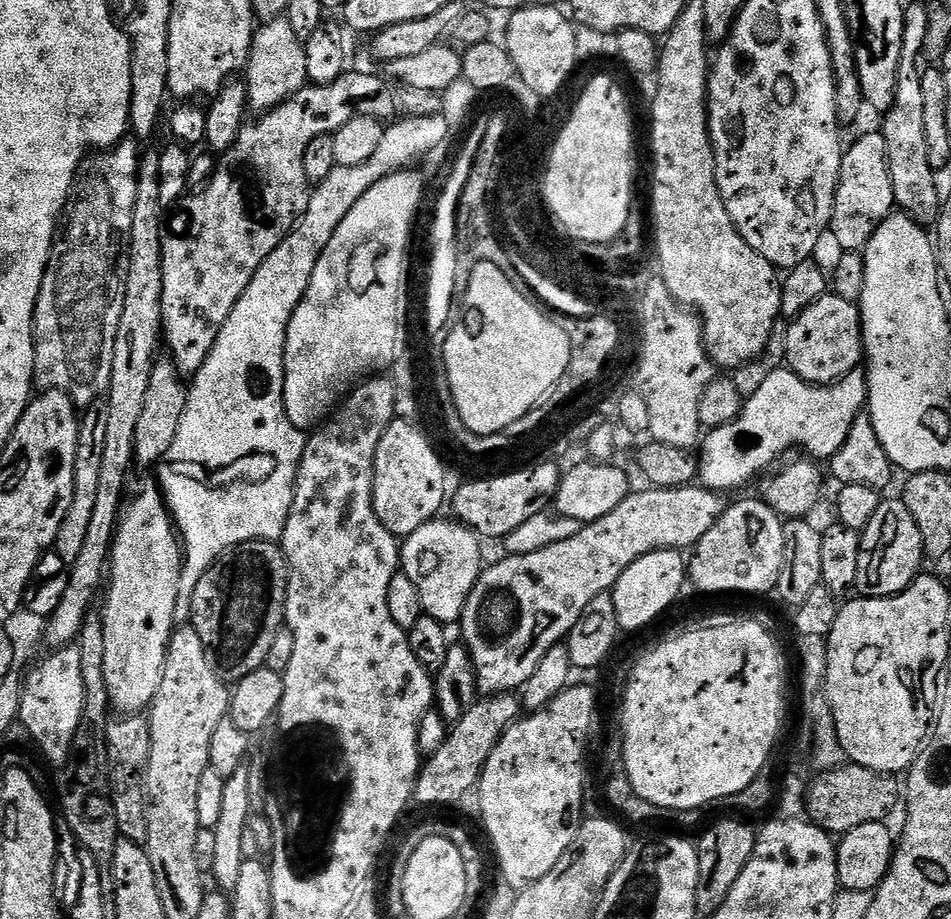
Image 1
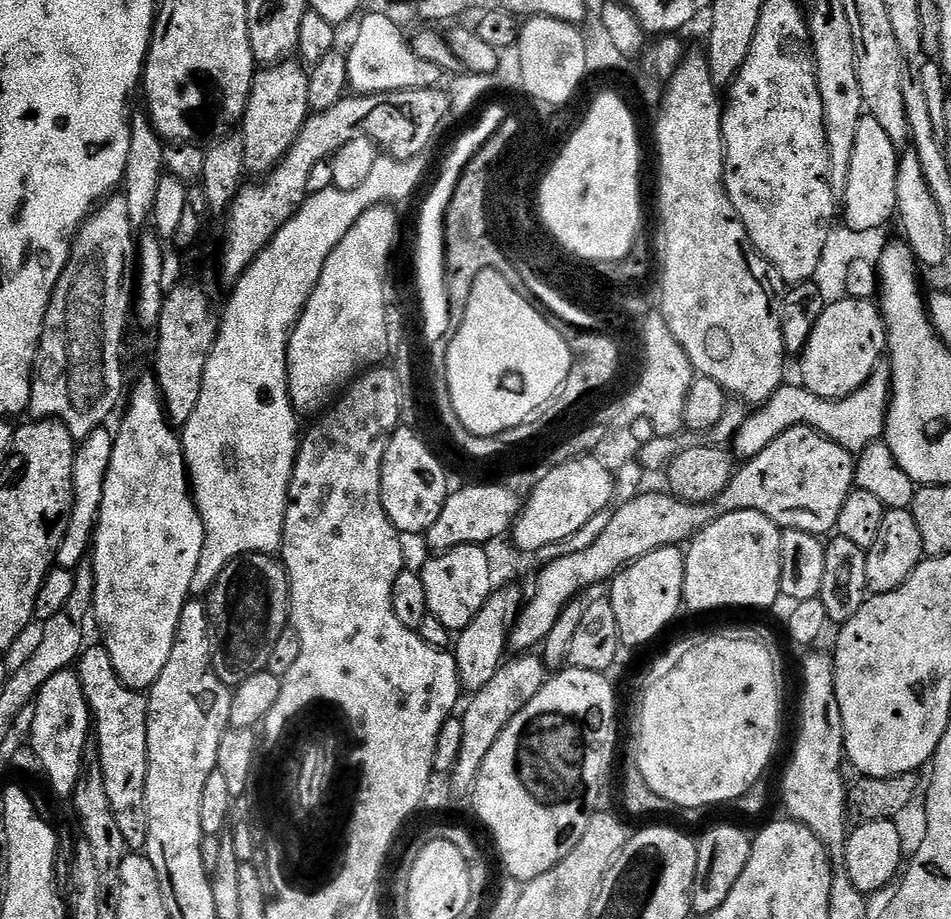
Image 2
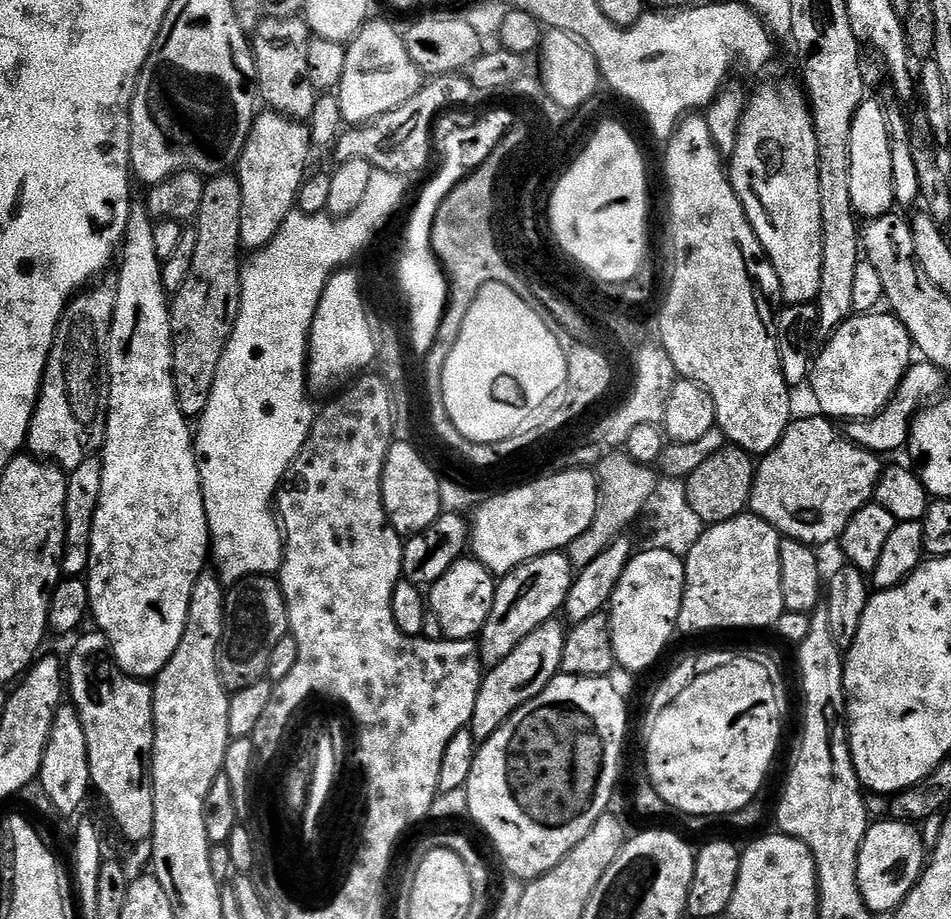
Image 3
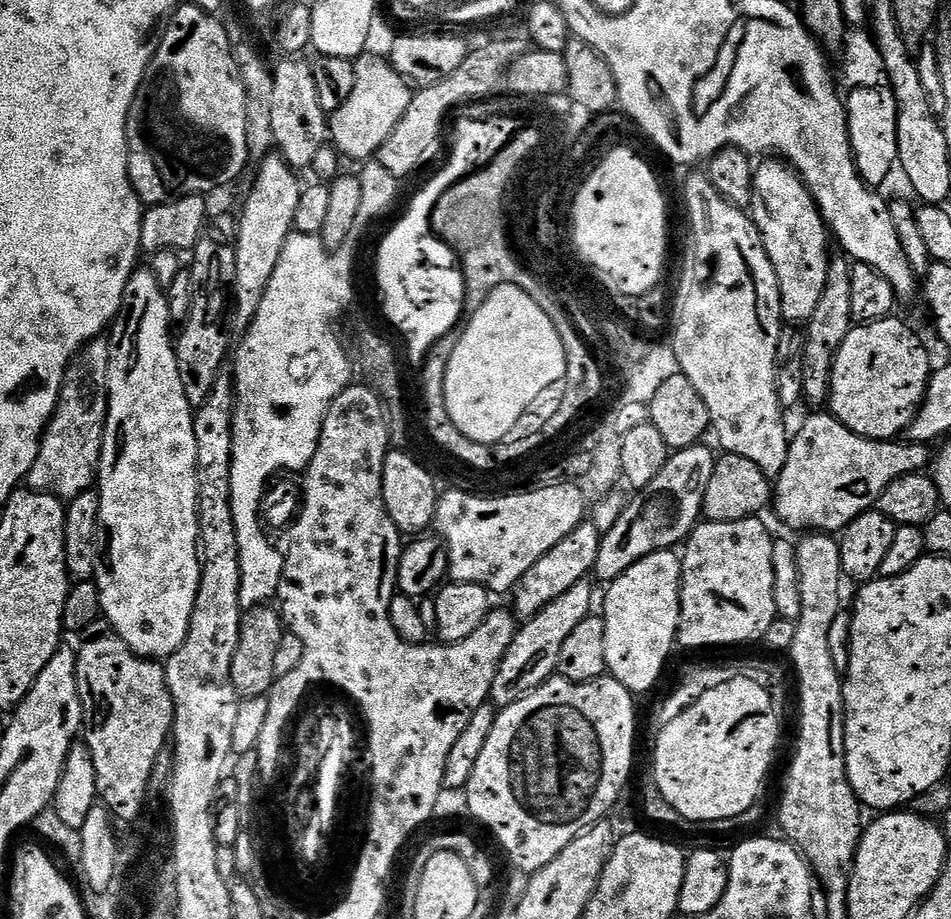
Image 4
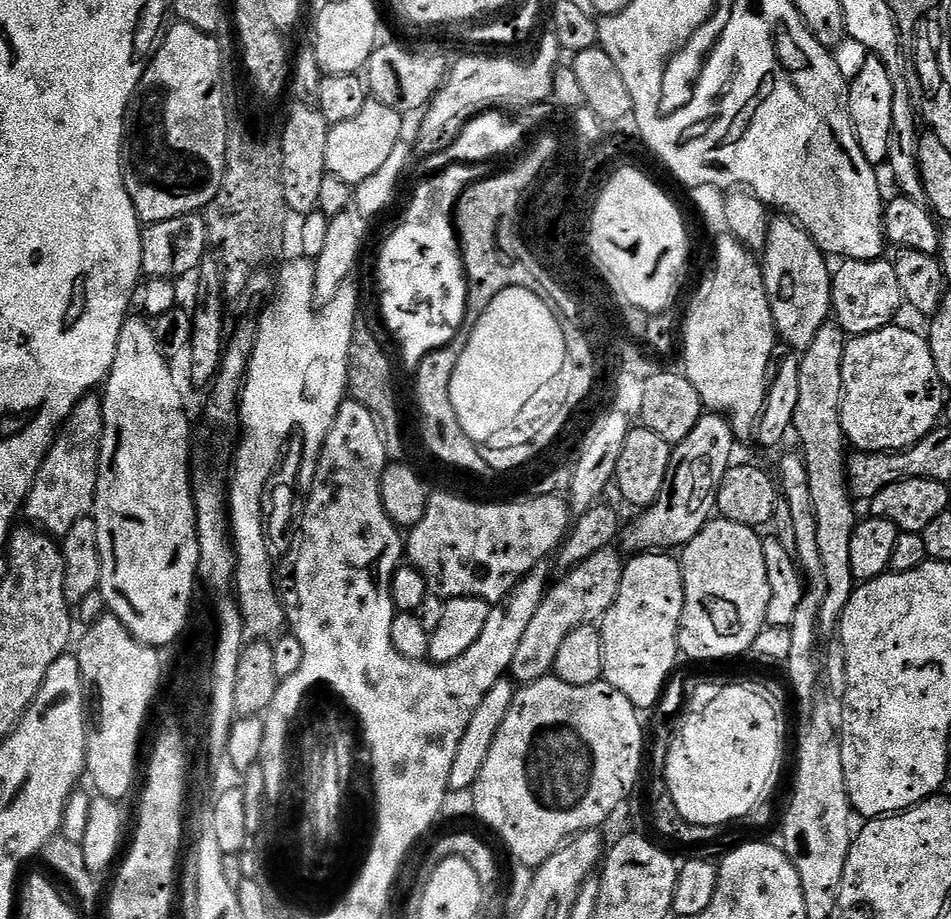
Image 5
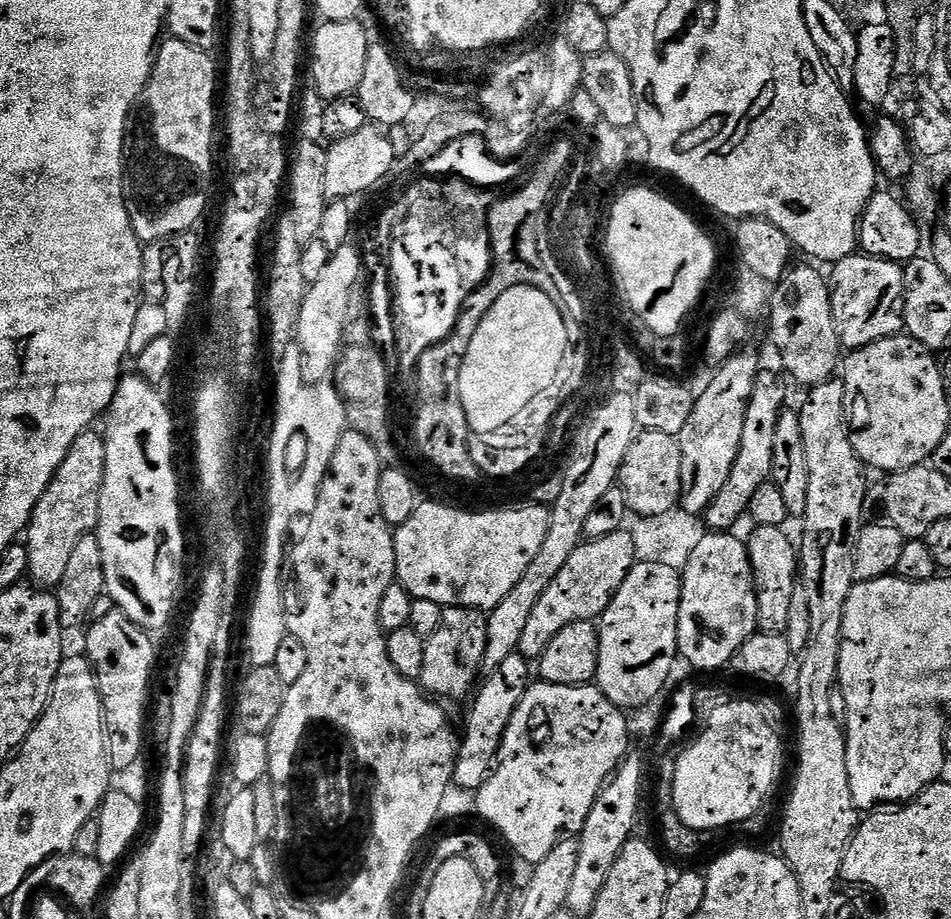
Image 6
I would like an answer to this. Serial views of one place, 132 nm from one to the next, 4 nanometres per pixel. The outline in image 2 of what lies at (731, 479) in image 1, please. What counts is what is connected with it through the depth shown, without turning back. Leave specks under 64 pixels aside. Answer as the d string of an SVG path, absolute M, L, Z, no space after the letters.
M887 359L880 360L878 366L874 366L870 378L859 390L841 400L818 398L818 394L810 394L810 390L804 387L781 386L743 422L734 439L735 455L744 460L754 458L762 454L762 450L766 450L766 446L770 446L770 442L774 442L778 434L803 424L809 424L811 428L830 438L830 442L838 442L838 446L848 452L859 454L866 450L866 446L877 443L883 437L884 423L888 417L888 401L891 398L892 366Z

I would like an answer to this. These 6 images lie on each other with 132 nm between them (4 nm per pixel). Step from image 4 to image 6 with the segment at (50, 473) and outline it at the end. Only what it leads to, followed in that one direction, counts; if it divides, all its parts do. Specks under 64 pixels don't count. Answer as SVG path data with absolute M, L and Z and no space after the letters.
M99 431L83 432L70 446L62 466L54 474L50 486L38 498L32 520L26 529L26 543L30 554L28 576L31 583L41 590L54 590L66 574L66 565L74 555L74 546L82 538L95 533L100 521L100 491L106 474L106 446Z

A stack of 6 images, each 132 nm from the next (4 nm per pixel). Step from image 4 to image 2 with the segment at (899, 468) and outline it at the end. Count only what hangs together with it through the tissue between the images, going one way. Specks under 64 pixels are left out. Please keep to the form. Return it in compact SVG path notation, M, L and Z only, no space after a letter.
M809 424L794 426L778 434L778 438L774 438L774 442L770 442L770 446L762 450L762 454L744 460L741 465L741 468L739 465L738 470L733 471L732 481L714 502L717 513L754 510L758 514L766 514L766 518L770 518L782 530L806 530L819 537L823 537L824 532L831 533L835 529L838 514L842 514L842 502L846 502L848 495L854 491L856 482L856 461L853 453L838 446L838 442L830 442L830 438L826 438Z

